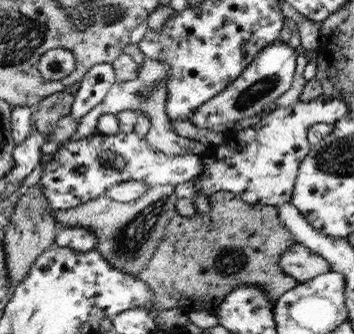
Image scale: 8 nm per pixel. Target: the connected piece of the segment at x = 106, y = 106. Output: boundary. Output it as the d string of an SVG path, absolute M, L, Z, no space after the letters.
M144 59L144 66L140 68L139 75L134 80L118 83L110 88L108 95L102 103L96 105L90 112L87 112L78 125L77 131L71 136L72 141L83 139L84 137L96 134L97 118L103 114L114 114L123 110L135 110L138 114L146 116L150 121L150 128L146 136L147 143L158 152L166 155L183 156L188 154L201 155L207 148L197 140L190 140L181 137L173 129L173 120L168 116L166 99L168 99L168 88L166 88L166 80L169 77L170 66L166 62L160 60Z

